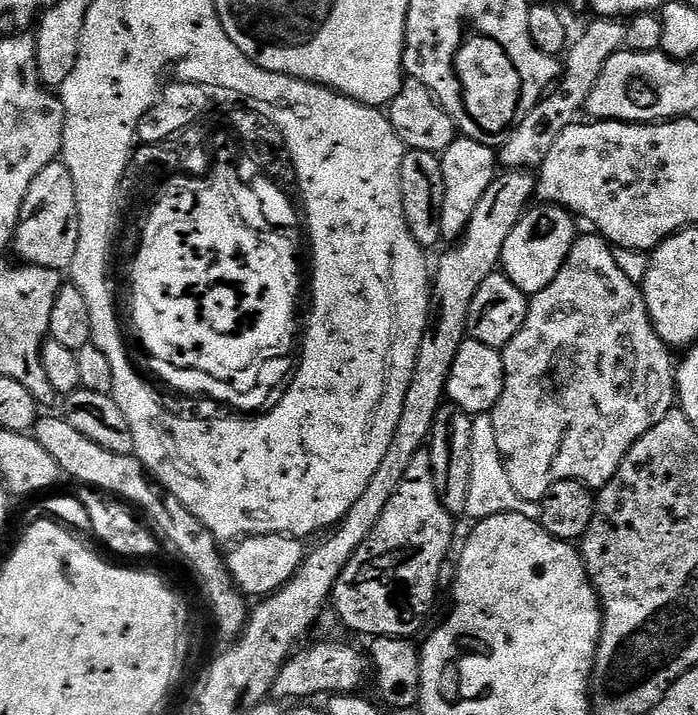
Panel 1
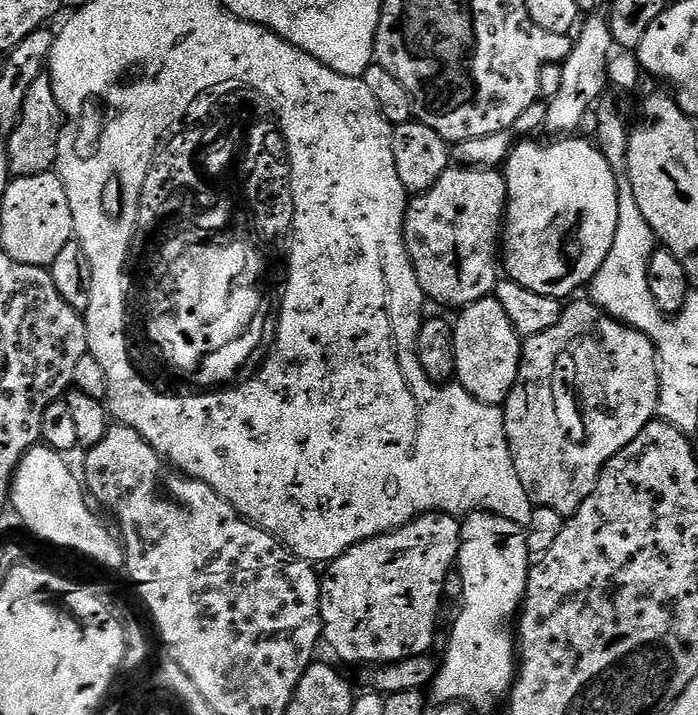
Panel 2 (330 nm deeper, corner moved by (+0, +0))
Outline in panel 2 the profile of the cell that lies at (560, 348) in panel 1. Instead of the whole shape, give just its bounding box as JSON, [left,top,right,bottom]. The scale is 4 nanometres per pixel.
[502,299,660,518]

